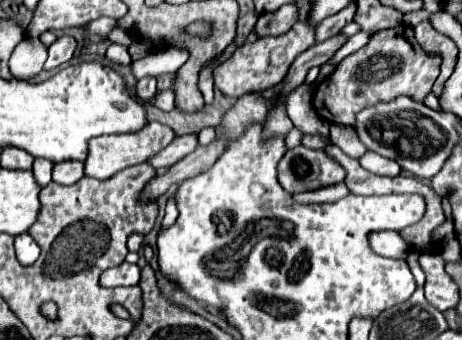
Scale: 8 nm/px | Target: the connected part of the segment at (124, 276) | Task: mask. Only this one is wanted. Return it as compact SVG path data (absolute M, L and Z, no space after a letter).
M123 262L117 268L109 268L105 270L105 274L101 274L101 286L107 288L115 288L115 286L137 286L141 280L141 270L137 264L127 264Z

